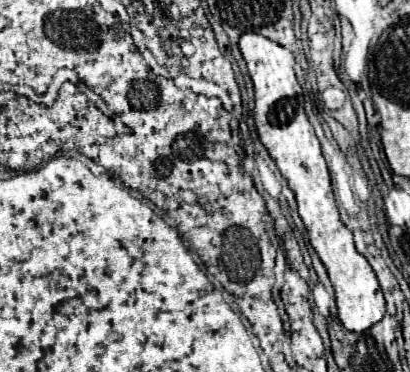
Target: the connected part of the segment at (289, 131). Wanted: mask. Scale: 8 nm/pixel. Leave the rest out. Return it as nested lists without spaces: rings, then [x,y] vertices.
[[[243,33],[239,39],[239,49],[247,61],[251,81],[255,85],[255,123],[257,133],[267,147],[269,155],[275,159],[281,175],[287,179],[291,191],[295,193],[299,205],[299,217],[305,223],[309,241],[317,251],[319,259],[327,267],[329,279],[335,289],[337,315],[345,329],[361,333],[383,319],[385,299],[371,269],[369,261],[357,253],[353,243],[353,233],[339,219],[335,205],[335,195],[329,181],[327,163],[321,155],[319,139],[305,115],[303,89],[295,77],[293,53],[257,33]]]

